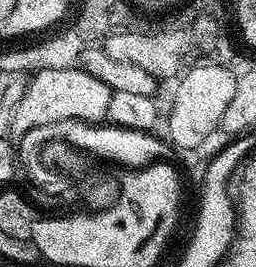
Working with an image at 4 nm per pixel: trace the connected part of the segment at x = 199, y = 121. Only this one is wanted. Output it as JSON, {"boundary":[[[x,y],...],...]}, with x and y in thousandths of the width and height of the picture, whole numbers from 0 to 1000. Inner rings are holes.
{"boundary":[[[754,251],[695,296],[703,307],[668,382],[668,431],[645,442],[648,513],[684,562],[762,562],[836,487],[859,483],[879,401],[895,393],[895,375],[910,375],[918,281],[879,251]]]}

